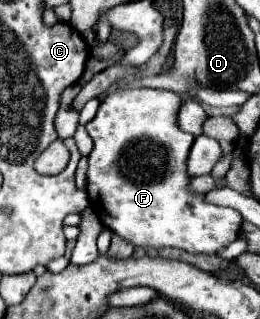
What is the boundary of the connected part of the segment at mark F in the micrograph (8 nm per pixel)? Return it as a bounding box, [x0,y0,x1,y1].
[86,89,240,255]

